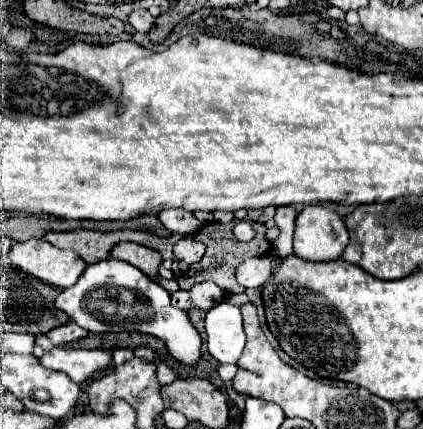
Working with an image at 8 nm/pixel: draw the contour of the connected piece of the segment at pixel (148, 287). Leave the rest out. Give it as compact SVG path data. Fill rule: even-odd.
M105 258L87 266L79 282L57 296L55 306L89 332L143 332L163 340L167 354L183 366L197 366L201 360L201 336L191 324L189 314L175 308L167 290L127 262Z

